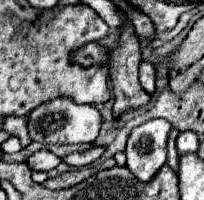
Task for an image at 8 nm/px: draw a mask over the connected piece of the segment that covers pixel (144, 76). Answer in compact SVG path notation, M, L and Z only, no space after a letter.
M142 62L142 64L140 64L138 80L140 80L140 86L142 86L148 94L154 94L154 80L156 80L156 76L154 76L152 64L148 64L148 62Z

